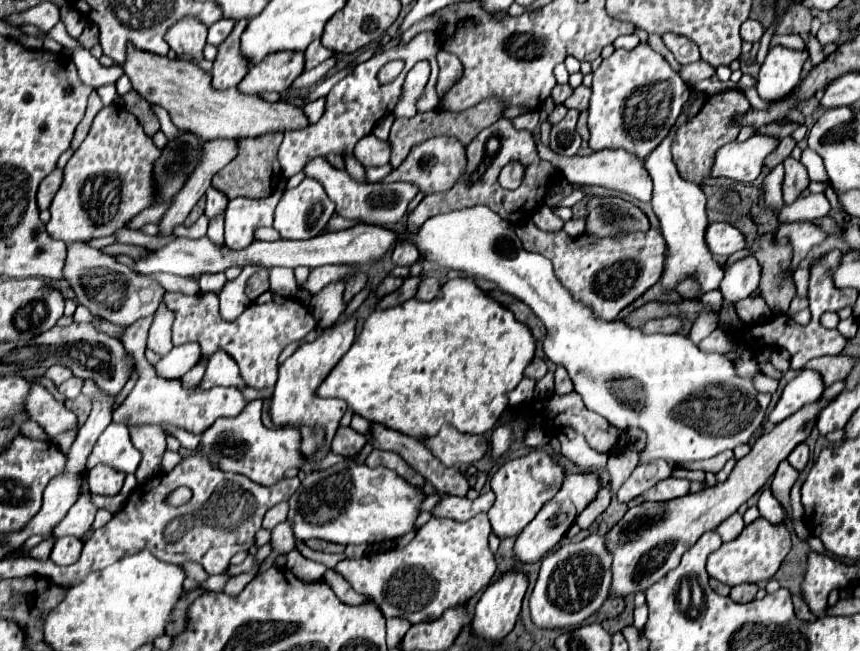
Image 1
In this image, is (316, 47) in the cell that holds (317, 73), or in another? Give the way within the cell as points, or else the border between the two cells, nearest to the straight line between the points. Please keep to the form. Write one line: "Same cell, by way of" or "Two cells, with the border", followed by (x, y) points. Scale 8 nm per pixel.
Two cells, with the border (304, 70), (310, 71), (313, 68), (319, 66), (325, 60), (333, 56)

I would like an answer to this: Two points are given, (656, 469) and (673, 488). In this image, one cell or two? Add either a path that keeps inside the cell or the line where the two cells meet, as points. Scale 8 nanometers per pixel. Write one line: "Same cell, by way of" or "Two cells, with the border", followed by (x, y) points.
Two cells, with the border (642, 498), (650, 489), (653, 489), (653, 486), (656, 486), (663, 480), (673, 477)

